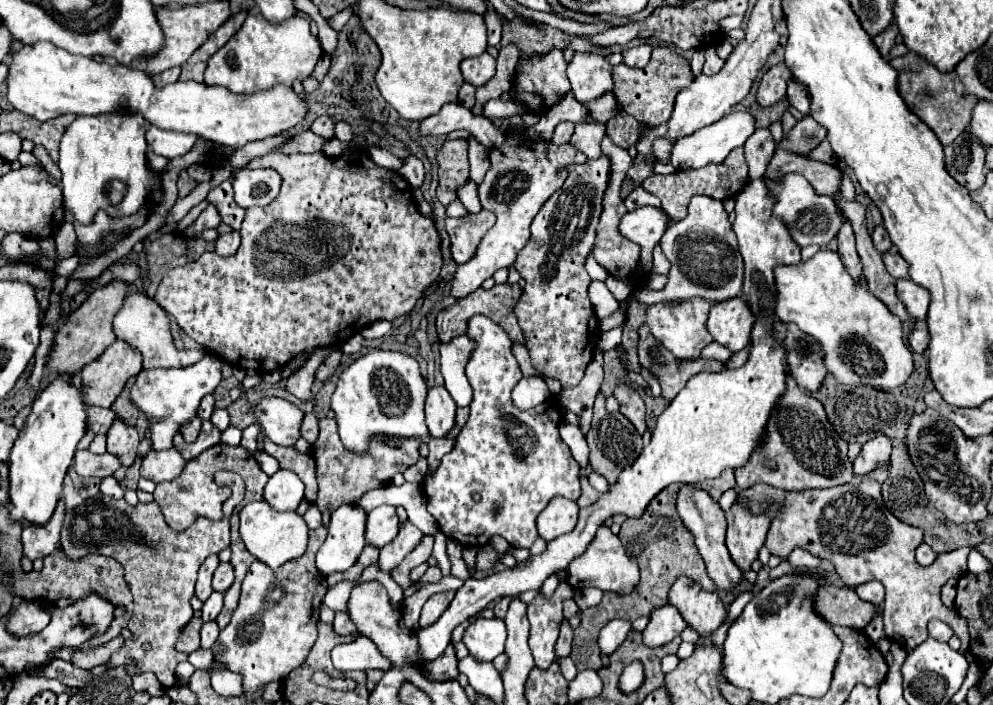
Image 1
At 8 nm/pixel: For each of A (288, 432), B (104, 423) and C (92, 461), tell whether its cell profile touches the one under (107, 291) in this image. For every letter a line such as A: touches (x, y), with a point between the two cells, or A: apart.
A: apart
B: apart
C: apart

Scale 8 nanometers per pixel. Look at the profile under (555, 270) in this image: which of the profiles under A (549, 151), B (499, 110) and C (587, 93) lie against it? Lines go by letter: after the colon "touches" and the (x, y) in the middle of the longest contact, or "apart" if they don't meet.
A: touches (542, 207)
B: apart
C: apart

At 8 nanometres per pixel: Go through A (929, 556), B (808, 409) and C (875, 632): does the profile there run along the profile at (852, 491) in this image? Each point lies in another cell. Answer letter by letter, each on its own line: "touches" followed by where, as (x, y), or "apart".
A: touches (918, 561)
B: touches (820, 488)
C: touches (883, 624)

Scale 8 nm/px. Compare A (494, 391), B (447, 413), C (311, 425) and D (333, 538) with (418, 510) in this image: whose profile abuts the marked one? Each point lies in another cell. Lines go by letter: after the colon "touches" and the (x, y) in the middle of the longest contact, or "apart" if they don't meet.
A: touches (429, 511)
B: apart
C: apart
D: touches (362, 507)

